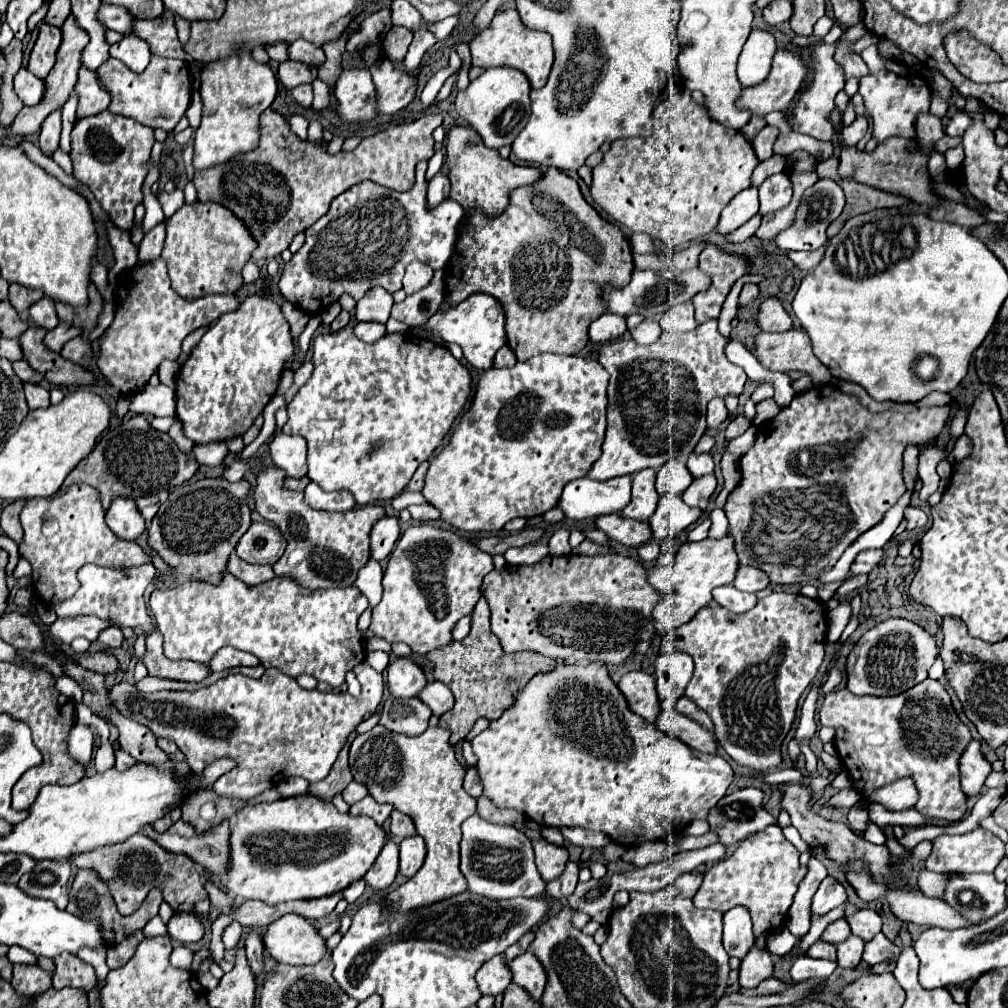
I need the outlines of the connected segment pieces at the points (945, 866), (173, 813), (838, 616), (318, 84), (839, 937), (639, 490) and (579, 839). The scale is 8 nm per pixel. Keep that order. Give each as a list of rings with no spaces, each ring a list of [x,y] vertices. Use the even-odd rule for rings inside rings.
[[[974,830],[962,836],[938,836],[934,840],[934,852],[924,862],[932,872],[994,872],[1004,858],[1004,842],[988,830]]]
[[[175,808],[173,810],[168,810],[160,820],[156,820],[152,826],[154,826],[154,830],[158,830],[158,832],[164,832],[164,830],[168,830],[174,822],[178,821],[181,818],[181,810],[180,808]]]
[[[840,604],[838,608],[834,608],[834,610],[830,610],[828,612],[828,620],[830,620],[830,628],[828,628],[828,640],[830,642],[836,642],[838,638],[840,638],[840,634],[842,634],[842,630],[844,630],[844,626],[846,626],[846,622],[848,622],[848,618],[850,618],[850,606],[848,604]]]
[[[316,78],[312,82],[314,88],[314,102],[312,102],[312,110],[324,110],[328,108],[328,86],[322,82],[320,78]]]
[[[840,918],[840,920],[832,922],[832,924],[828,924],[828,928],[826,928],[824,934],[822,934],[822,940],[824,940],[824,942],[830,942],[830,944],[840,944],[840,942],[844,942],[850,934],[852,934],[852,932],[850,932],[850,928],[848,928],[848,922],[846,922],[844,918]]]
[[[640,470],[632,478],[632,502],[620,512],[624,518],[646,522],[658,504],[658,492],[654,488],[656,470]]]
[[[560,828],[562,836],[566,840],[572,840],[572,844],[580,846],[580,848],[602,848],[604,844],[608,844],[608,836],[606,834],[598,834],[598,832],[590,832],[584,828]]]

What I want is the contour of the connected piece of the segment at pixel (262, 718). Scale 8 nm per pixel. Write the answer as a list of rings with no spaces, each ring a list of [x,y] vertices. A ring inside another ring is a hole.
[[[368,662],[358,664],[354,672],[362,684],[358,698],[304,690],[278,668],[266,670],[258,680],[244,674],[228,674],[196,692],[160,690],[146,694],[134,684],[118,682],[108,690],[108,698],[112,708],[150,728],[156,738],[174,740],[186,754],[194,774],[200,774],[216,758],[226,756],[234,760],[236,768],[220,776],[212,790],[218,796],[250,800],[274,788],[282,776],[302,776],[312,784],[328,776],[348,734],[376,712],[384,694],[384,678]]]

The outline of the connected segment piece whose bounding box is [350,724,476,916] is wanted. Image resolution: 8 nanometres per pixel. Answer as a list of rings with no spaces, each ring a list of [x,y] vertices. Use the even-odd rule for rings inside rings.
[[[378,724],[370,732],[358,734],[350,746],[350,770],[354,780],[368,784],[366,788],[376,802],[390,802],[396,810],[408,814],[428,848],[426,860],[416,876],[384,896],[384,916],[390,912],[410,912],[468,890],[458,868],[458,844],[462,838],[460,824],[476,814],[476,798],[468,796],[462,788],[464,768],[456,760],[448,738],[450,732],[440,726],[410,738]]]

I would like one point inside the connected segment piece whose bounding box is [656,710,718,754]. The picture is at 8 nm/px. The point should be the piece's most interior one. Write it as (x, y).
(669, 721)

